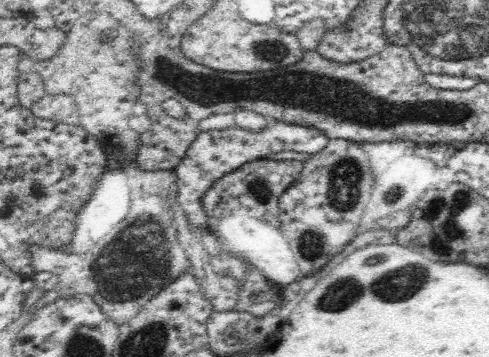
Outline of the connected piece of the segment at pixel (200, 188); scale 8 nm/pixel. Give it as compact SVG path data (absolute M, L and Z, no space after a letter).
M274 119L261 131L245 130L231 126L222 130L198 131L195 141L190 143L184 159L174 169L177 176L177 209L186 214L186 219L193 229L206 232L209 217L203 208L204 193L213 187L217 179L233 173L243 165L257 160L267 160L269 157L290 155L307 157L324 149L324 141L318 138L317 129L307 126L287 123Z

